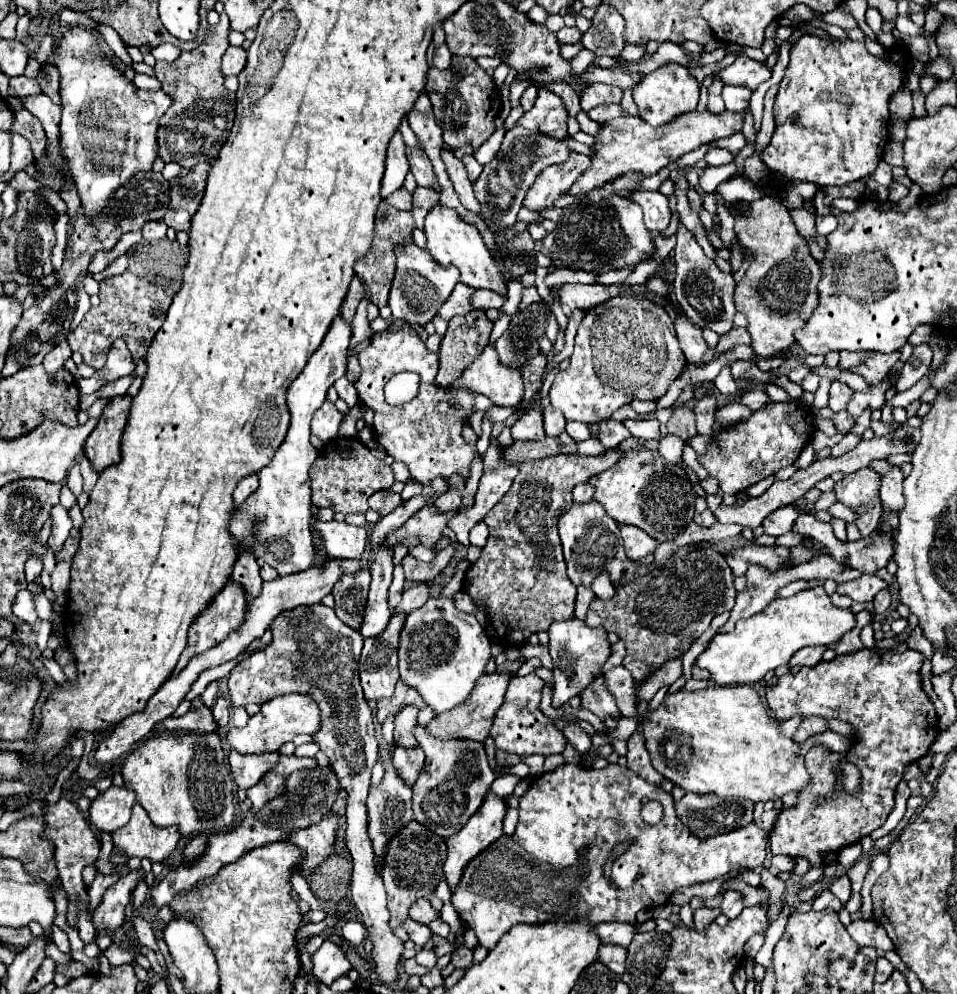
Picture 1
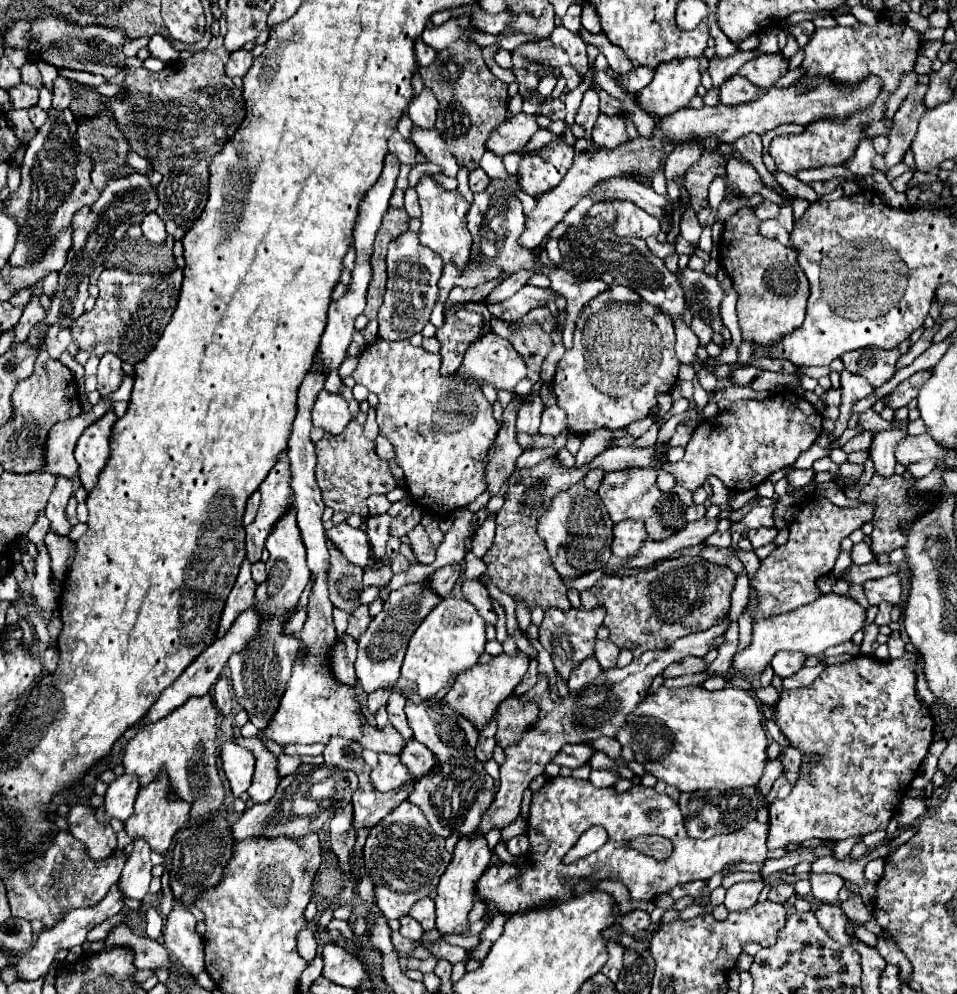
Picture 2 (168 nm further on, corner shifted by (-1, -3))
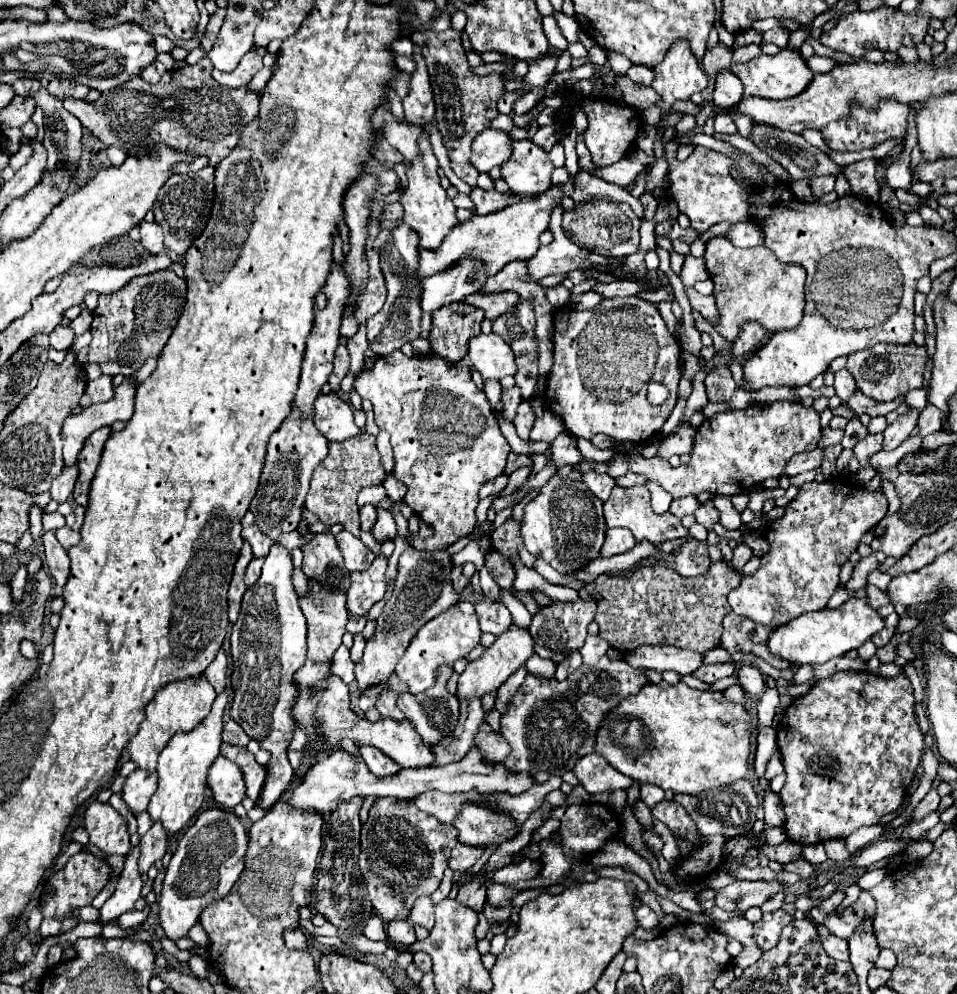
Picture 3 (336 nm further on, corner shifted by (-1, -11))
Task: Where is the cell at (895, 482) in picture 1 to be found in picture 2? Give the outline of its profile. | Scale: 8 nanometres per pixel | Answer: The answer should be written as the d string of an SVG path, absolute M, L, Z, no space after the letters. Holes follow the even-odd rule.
M890 429L890 431L880 431L874 435L872 447L870 447L870 457L874 461L876 473L882 477L890 477L894 473L896 467L896 459L894 459L894 447L900 439L904 439L904 435L908 435L908 431L900 431L900 429Z

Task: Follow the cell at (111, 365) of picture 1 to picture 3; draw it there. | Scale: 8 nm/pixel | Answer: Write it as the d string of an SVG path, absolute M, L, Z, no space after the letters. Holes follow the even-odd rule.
M102 375L94 381L90 381L86 385L86 395L92 399L92 403L100 403L100 401L110 401L114 395L114 387L112 387L112 377L110 375Z

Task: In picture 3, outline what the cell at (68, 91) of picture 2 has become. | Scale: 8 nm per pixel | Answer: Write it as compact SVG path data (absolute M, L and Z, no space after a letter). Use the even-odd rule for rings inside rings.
M204 57L196 65L166 71L158 85L136 77L116 89L104 91L94 103L64 99L64 109L104 145L116 145L128 155L140 155L150 151L154 143L166 143L176 151L196 151L208 159L224 159L234 149L240 131L258 115L260 93L246 87L220 87L210 73L212 61ZM180 113L186 117L176 117ZM188 113L198 113L200 117L188 117Z

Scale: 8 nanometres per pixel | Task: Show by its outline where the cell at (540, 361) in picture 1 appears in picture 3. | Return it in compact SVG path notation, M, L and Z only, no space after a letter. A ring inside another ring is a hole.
M520 299L510 311L502 313L492 321L492 331L498 333L514 351L516 359L516 385L522 391L524 399L538 397L536 381L536 357L538 357L538 343L534 339L534 309L526 299Z

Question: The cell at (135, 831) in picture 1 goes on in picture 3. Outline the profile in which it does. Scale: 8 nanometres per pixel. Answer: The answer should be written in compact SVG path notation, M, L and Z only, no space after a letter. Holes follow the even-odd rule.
M222 691L214 703L212 703L212 711L208 713L208 717L204 717L204 721L194 729L194 731L178 731L168 745L162 749L160 757L158 757L158 791L152 795L150 805L148 805L148 813L152 817L152 821L162 821L164 829L168 831L168 835L178 833L180 829L184 829L192 817L198 813L202 801L204 801L204 781L206 781L206 773L208 767L212 765L212 761L220 755L220 743L222 743L222 713L224 707L228 703L226 693Z

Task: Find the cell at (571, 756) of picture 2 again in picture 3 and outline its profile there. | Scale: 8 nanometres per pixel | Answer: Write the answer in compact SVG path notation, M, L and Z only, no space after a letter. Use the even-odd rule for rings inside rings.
M590 753L580 759L574 767L574 775L578 777L580 785L590 793L590 795L600 795L604 791L616 791L616 789L628 789L634 781L620 775L614 767L608 767L600 755Z

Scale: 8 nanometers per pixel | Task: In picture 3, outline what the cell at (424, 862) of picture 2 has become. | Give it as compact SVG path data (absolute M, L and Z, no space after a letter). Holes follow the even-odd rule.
M394 797L376 799L366 823L362 823L358 861L376 915L384 921L408 917L412 903L420 895L430 895L438 889L454 845L456 827L422 813L414 803L404 803Z

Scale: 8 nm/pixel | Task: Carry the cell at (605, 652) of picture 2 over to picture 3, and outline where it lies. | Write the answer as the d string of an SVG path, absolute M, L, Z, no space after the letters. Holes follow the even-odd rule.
M588 635L588 637L586 637L586 643L584 643L578 651L580 651L580 655L582 655L582 661L584 661L586 665L592 665L592 663L596 663L596 659L604 657L608 649L610 649L610 647L608 647L608 641L600 639L598 635Z

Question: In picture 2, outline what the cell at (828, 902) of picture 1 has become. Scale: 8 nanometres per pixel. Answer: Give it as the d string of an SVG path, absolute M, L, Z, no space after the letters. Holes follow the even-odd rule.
M820 903L820 907L816 909L816 917L820 921L820 925L824 929L828 929L828 933L838 941L848 945L848 933L846 933L846 915L842 911L840 905L828 905L828 903Z

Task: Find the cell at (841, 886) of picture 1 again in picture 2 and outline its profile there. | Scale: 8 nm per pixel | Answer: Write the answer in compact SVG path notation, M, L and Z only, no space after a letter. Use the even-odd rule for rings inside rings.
M812 873L810 883L812 883L812 895L822 903L838 901L838 893L844 887L844 879L840 875L830 873Z

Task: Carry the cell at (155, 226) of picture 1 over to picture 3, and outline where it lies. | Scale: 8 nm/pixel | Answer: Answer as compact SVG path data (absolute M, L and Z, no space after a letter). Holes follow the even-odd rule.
M142 221L140 223L140 233L142 233L142 241L140 243L146 247L146 251L160 253L164 249L164 243L162 243L162 227L158 223Z

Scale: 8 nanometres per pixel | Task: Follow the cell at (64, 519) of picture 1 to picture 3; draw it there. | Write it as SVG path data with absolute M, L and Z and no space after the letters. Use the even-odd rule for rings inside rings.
M72 463L72 465L66 465L62 469L62 473L52 481L52 487L50 487L50 497L58 503L64 503L68 501L68 497L72 495L72 489L74 489L74 483L78 479L78 463Z

